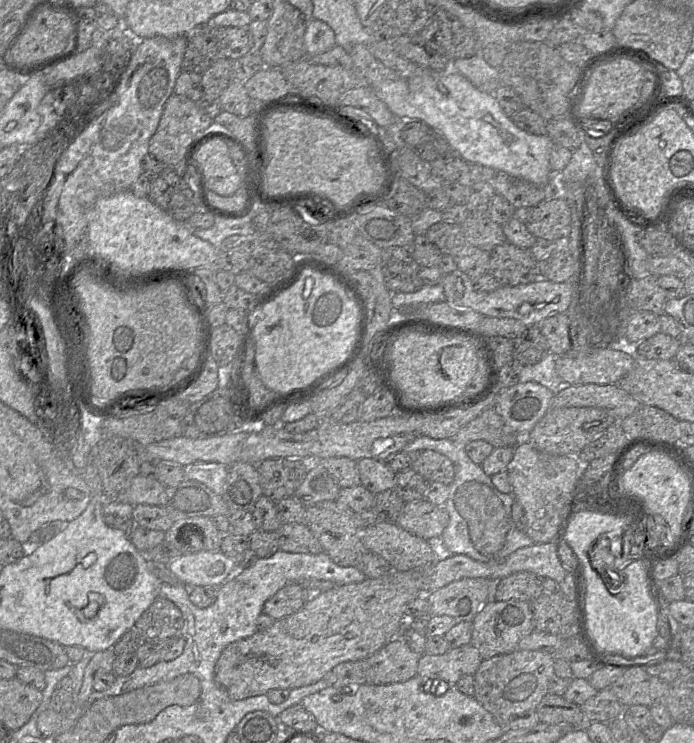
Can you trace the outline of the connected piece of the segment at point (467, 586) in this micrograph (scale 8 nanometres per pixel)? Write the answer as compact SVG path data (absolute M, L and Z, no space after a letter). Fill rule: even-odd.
M464 578L454 581L436 591L427 594L429 602L429 615L432 616L450 616L456 621L473 621L483 605L489 600L494 599L495 582L499 580L489 580L485 578Z

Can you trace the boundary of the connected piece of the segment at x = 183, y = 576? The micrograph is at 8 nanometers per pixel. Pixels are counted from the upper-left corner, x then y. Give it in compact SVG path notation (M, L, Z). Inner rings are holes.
M220 550L183 554L167 566L188 587L219 587L237 572L235 560Z

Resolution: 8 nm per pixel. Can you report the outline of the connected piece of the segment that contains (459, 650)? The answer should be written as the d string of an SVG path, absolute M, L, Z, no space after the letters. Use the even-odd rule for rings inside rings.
M472 644L451 648L442 655L422 654L417 676L423 681L442 679L450 686L462 676L474 675L482 660Z

